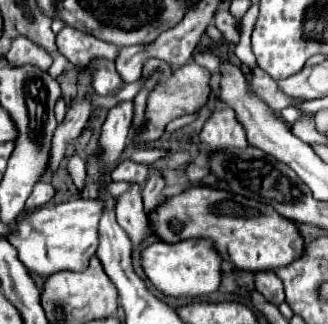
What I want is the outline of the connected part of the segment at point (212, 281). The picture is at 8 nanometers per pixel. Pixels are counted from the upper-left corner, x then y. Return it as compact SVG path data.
M206 238L182 240L176 244L156 242L142 250L142 266L148 280L168 296L202 296L218 290L222 282L222 256Z

